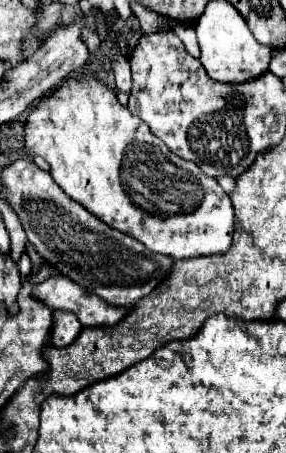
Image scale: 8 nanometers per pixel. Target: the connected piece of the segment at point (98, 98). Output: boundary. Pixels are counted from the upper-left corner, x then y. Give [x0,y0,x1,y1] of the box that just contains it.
[24,76,234,260]

